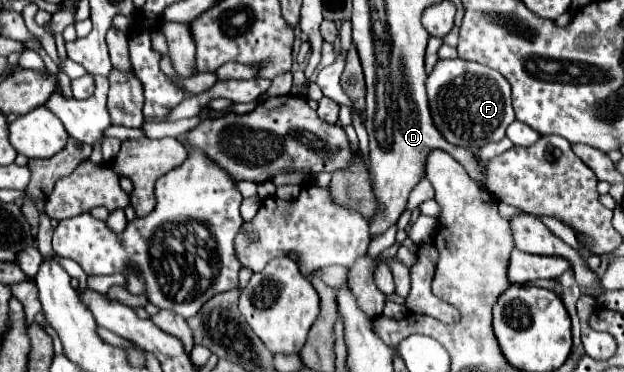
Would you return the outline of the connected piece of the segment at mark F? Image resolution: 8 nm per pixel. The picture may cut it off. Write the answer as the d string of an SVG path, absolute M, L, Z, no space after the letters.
M440 59L426 79L426 91L428 91L434 125L442 133L442 137L446 137L446 141L450 141L452 145L462 145L466 149L478 151L490 141L500 141L506 133L506 127L514 121L514 109L510 101L510 83L498 71L486 65L466 61L466 59Z

